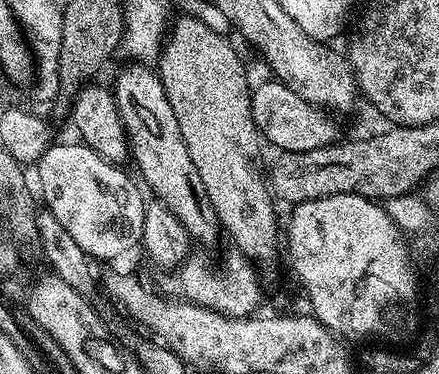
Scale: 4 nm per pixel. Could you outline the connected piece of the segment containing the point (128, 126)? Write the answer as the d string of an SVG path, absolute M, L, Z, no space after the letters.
M144 63L126 65L116 77L114 92L124 124L126 145L132 148L132 157L144 176L143 184L148 184L160 196L157 197L159 202L178 215L193 242L208 245L222 237L220 220L214 211L214 203L210 203L210 195L206 195L202 175L198 175L198 167L194 167L194 159L190 159L190 151L182 139L182 127L178 127L170 99L166 99L159 72Z

